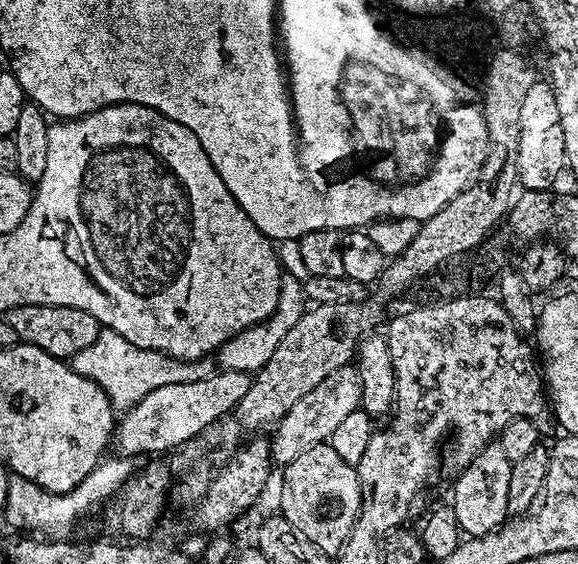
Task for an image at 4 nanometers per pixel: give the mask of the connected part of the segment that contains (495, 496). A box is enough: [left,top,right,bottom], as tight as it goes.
[451,442,514,537]

